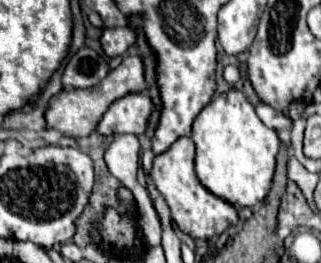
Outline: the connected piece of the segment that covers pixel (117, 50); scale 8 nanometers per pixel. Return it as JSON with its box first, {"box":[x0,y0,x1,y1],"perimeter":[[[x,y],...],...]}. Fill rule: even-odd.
{"box":[100,26,136,56],"perimeter":[[[130,26],[124,28],[104,28],[100,38],[106,56],[122,56],[128,52],[128,48],[136,42],[136,30]]]}

